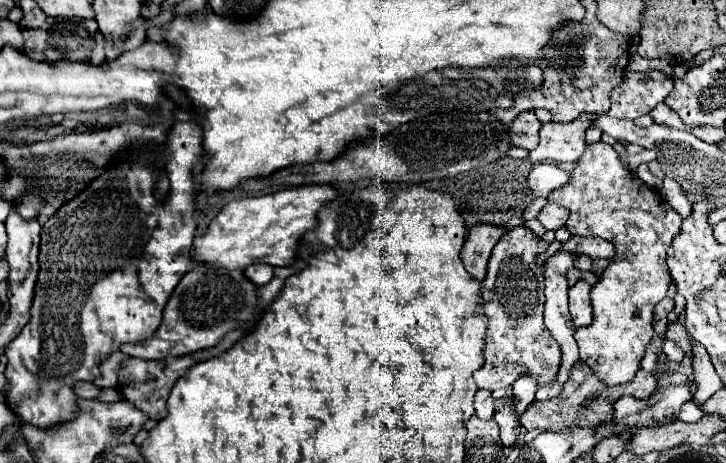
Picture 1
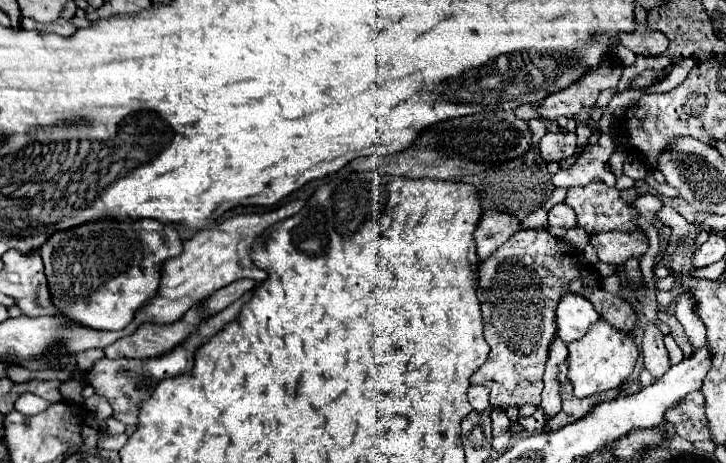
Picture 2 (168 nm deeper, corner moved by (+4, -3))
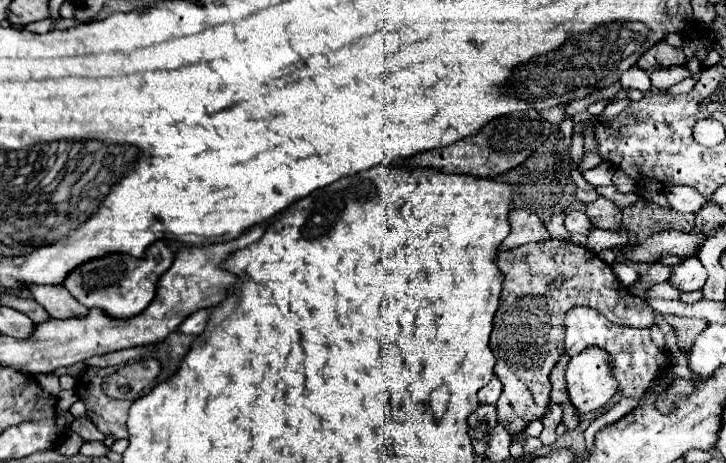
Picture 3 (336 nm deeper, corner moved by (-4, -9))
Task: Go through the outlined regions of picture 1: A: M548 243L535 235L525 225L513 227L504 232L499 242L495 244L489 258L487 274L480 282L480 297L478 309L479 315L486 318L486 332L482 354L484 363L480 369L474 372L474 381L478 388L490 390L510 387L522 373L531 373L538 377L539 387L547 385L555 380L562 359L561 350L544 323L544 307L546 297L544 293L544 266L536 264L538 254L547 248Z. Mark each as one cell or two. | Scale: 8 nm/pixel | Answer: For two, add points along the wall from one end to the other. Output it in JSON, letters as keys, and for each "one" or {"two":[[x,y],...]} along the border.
{"A":"one"}

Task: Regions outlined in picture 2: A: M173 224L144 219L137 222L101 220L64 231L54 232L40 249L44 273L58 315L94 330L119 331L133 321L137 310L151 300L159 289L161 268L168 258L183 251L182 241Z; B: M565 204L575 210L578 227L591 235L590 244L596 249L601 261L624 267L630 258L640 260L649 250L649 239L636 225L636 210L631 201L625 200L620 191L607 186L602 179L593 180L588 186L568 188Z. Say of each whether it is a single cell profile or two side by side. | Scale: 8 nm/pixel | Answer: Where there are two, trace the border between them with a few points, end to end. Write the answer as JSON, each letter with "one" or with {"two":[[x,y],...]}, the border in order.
{"A":"one","B":{"two":[[641,231],[599,231],[591,235]]}}

